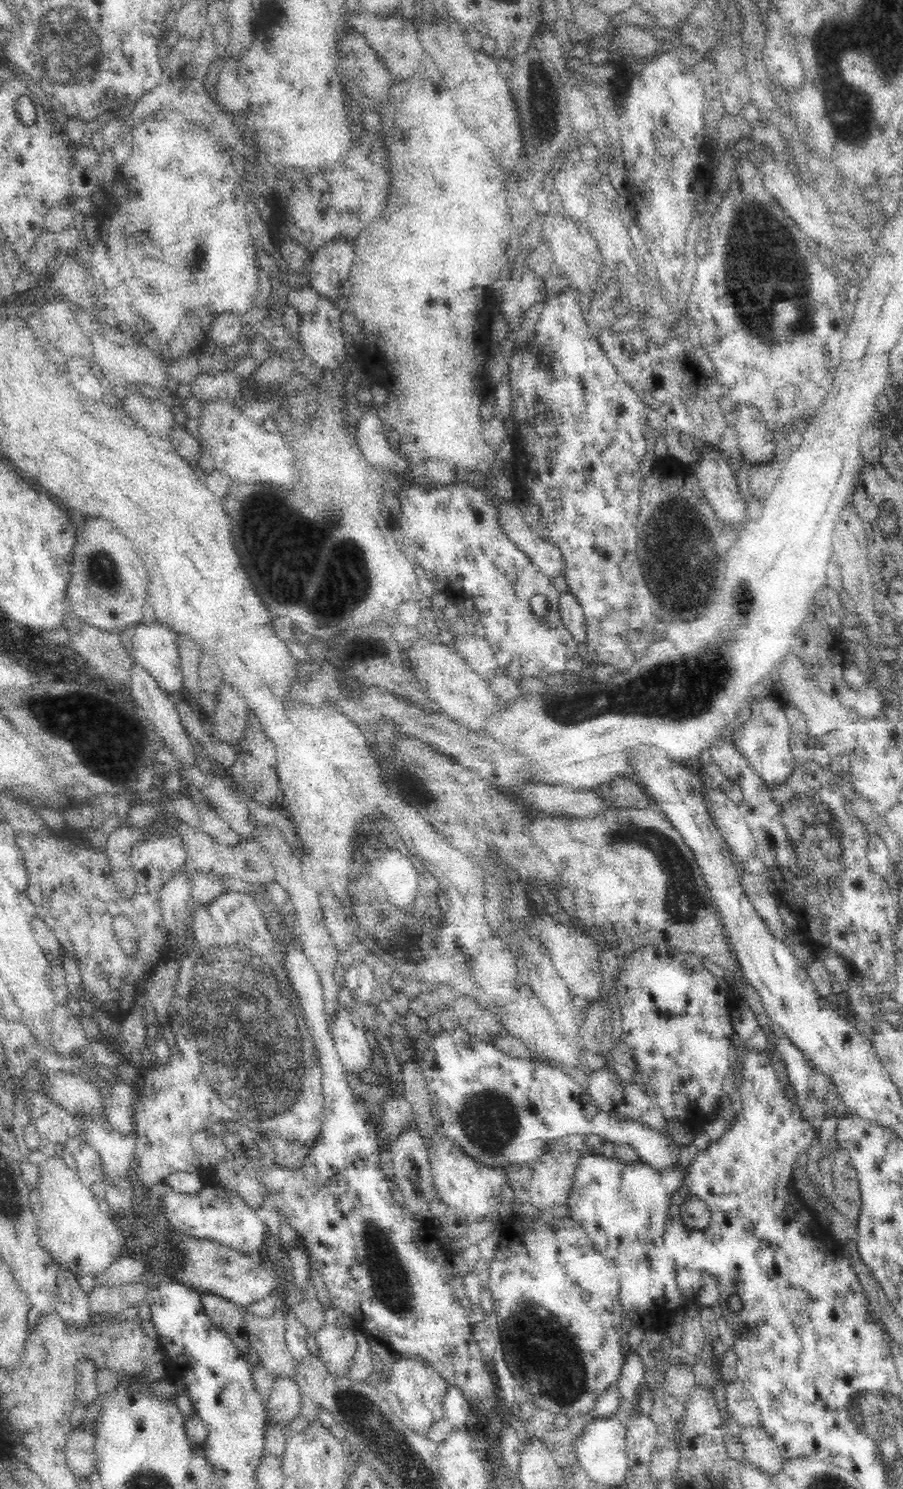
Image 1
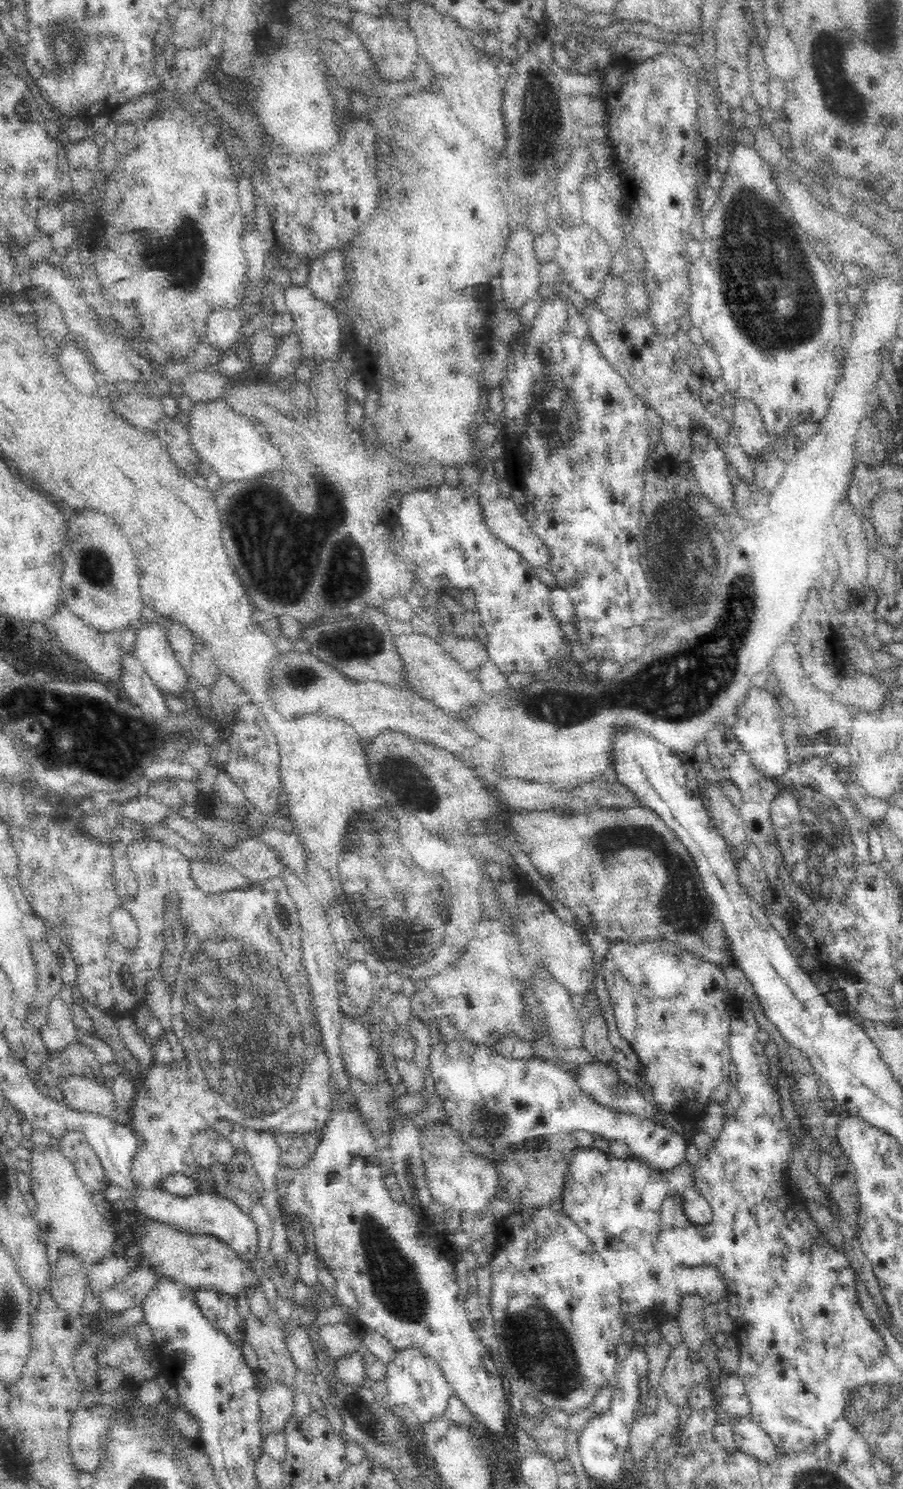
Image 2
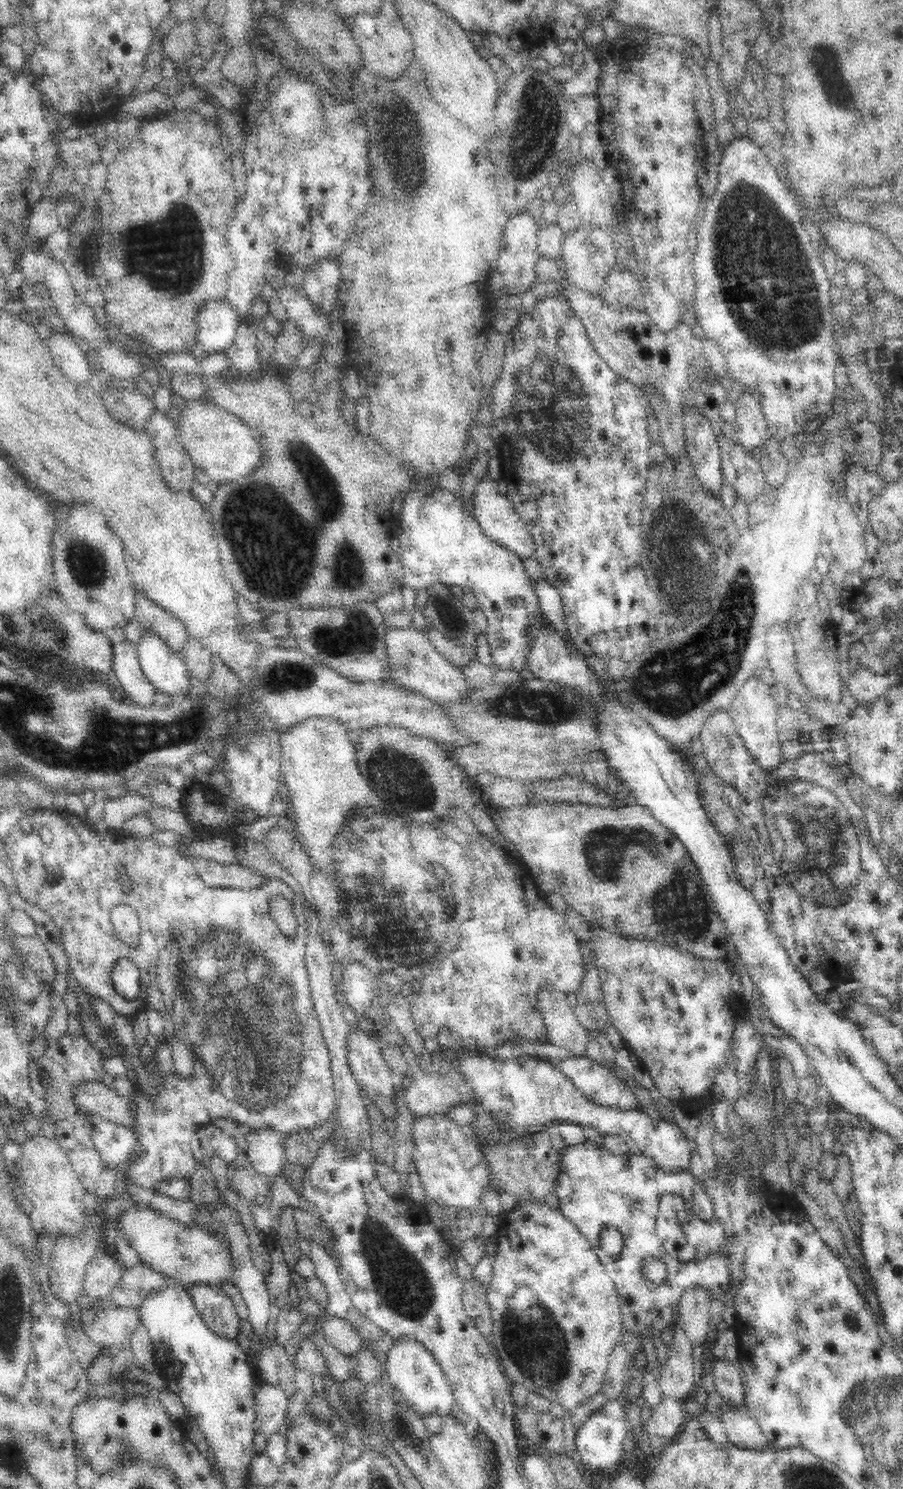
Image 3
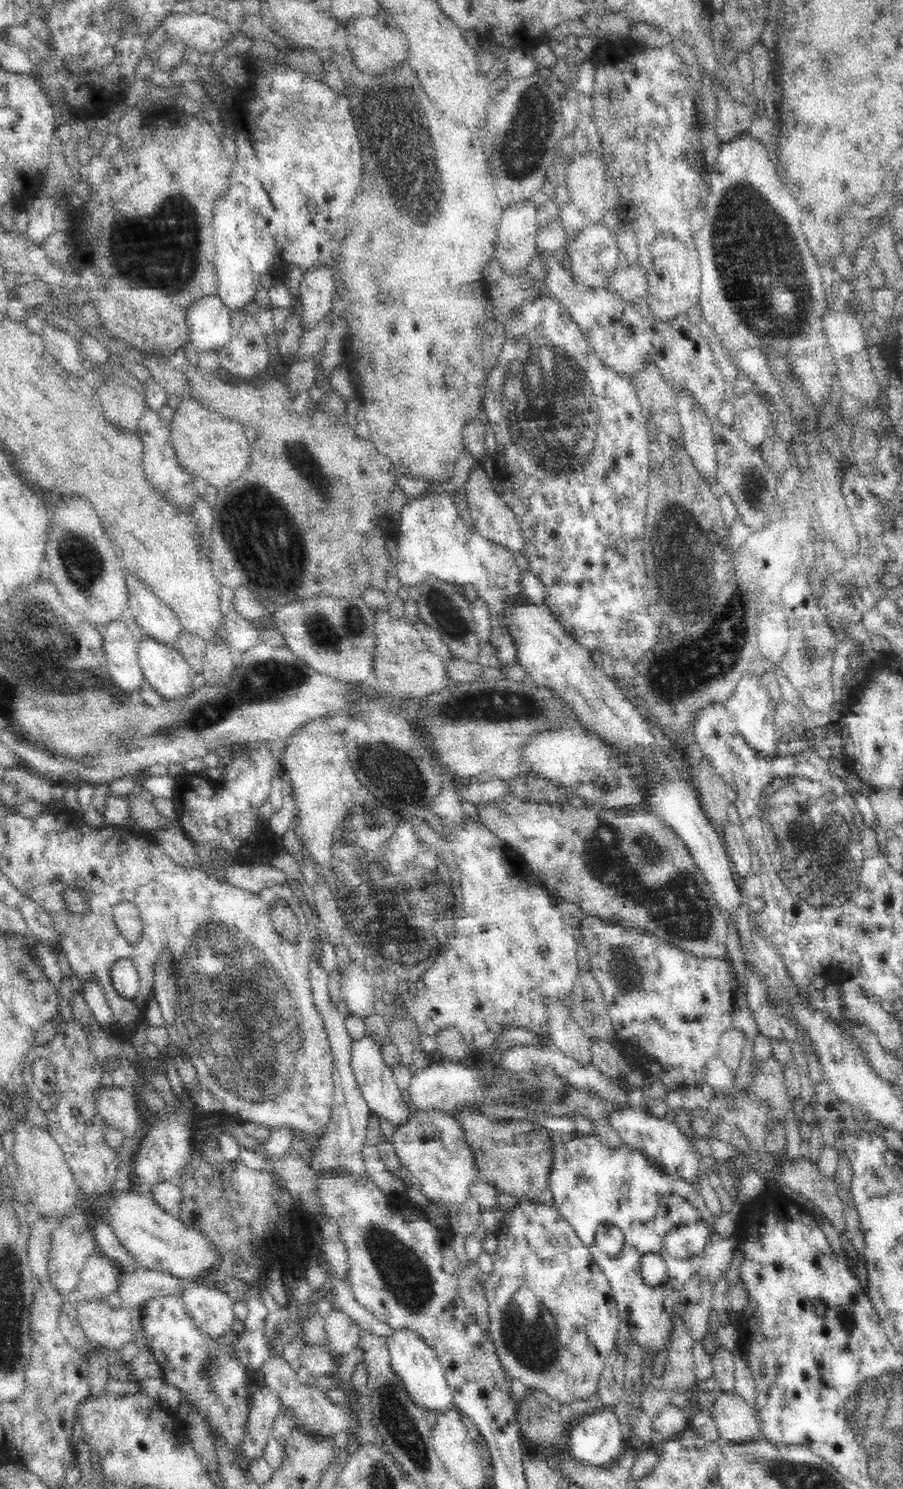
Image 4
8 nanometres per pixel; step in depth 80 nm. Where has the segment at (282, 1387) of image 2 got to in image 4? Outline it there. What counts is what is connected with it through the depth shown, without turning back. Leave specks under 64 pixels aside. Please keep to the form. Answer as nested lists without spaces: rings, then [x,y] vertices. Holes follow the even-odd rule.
[[[267,1386],[252,1394],[248,1427],[242,1440],[242,1454],[245,1462],[263,1456],[268,1439],[272,1437],[276,1416],[283,1409],[278,1392]]]

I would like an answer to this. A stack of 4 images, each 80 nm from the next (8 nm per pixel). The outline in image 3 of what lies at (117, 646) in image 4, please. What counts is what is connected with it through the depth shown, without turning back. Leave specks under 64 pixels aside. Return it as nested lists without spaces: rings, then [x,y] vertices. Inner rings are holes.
[[[114,629],[112,649],[114,649],[114,671],[122,690],[132,702],[144,708],[158,708],[156,688],[144,675],[136,648],[124,634],[124,629]]]

